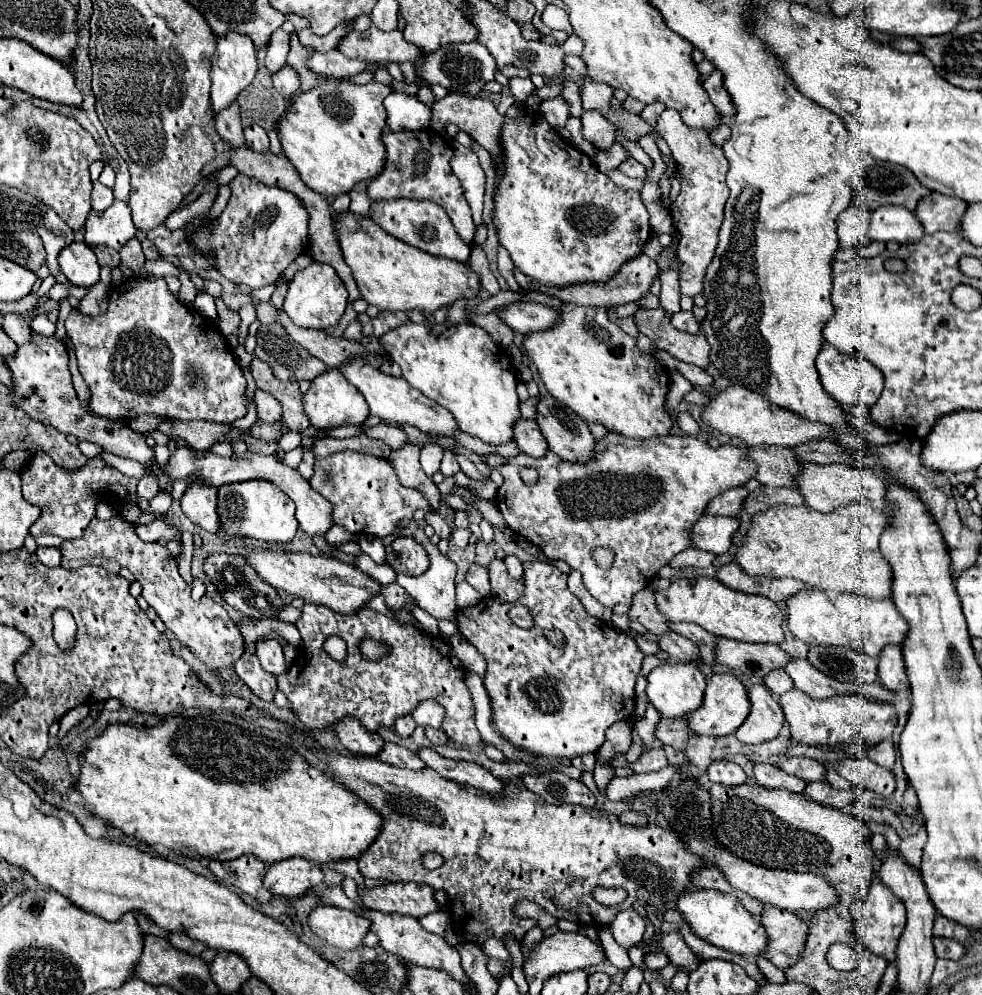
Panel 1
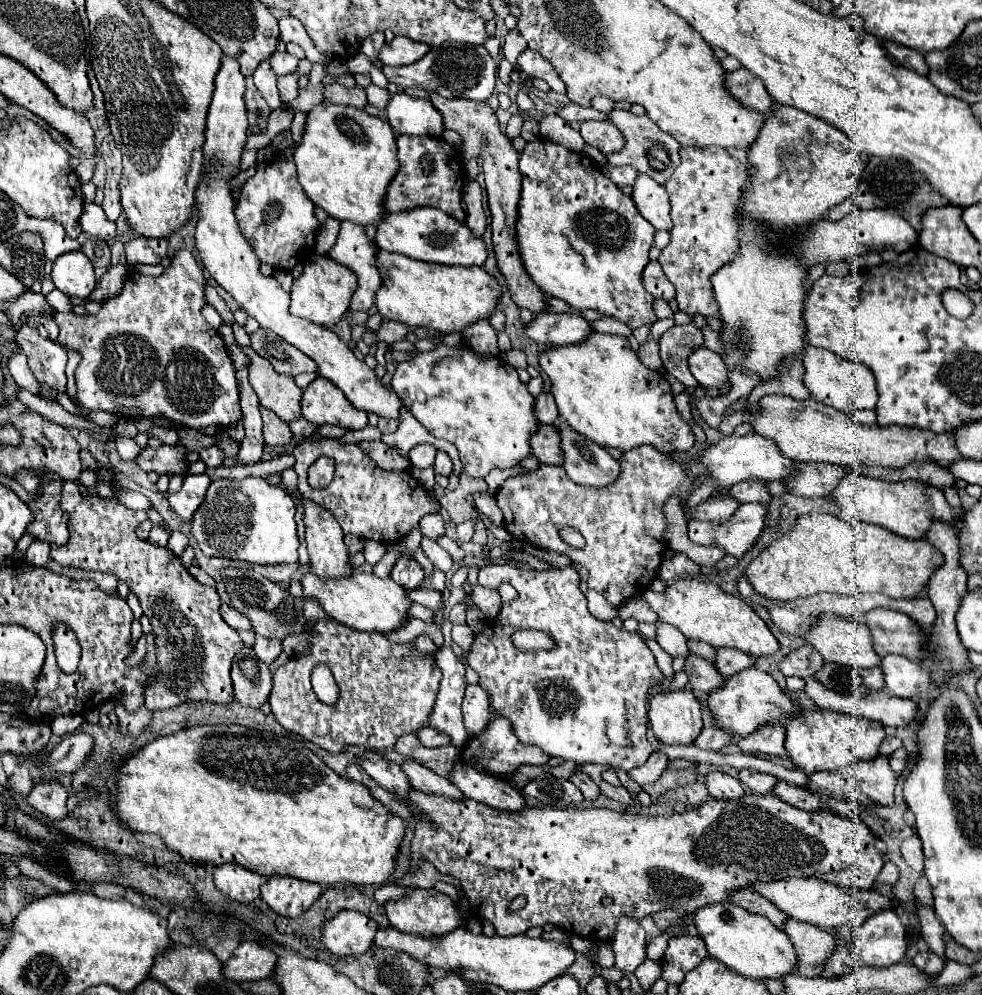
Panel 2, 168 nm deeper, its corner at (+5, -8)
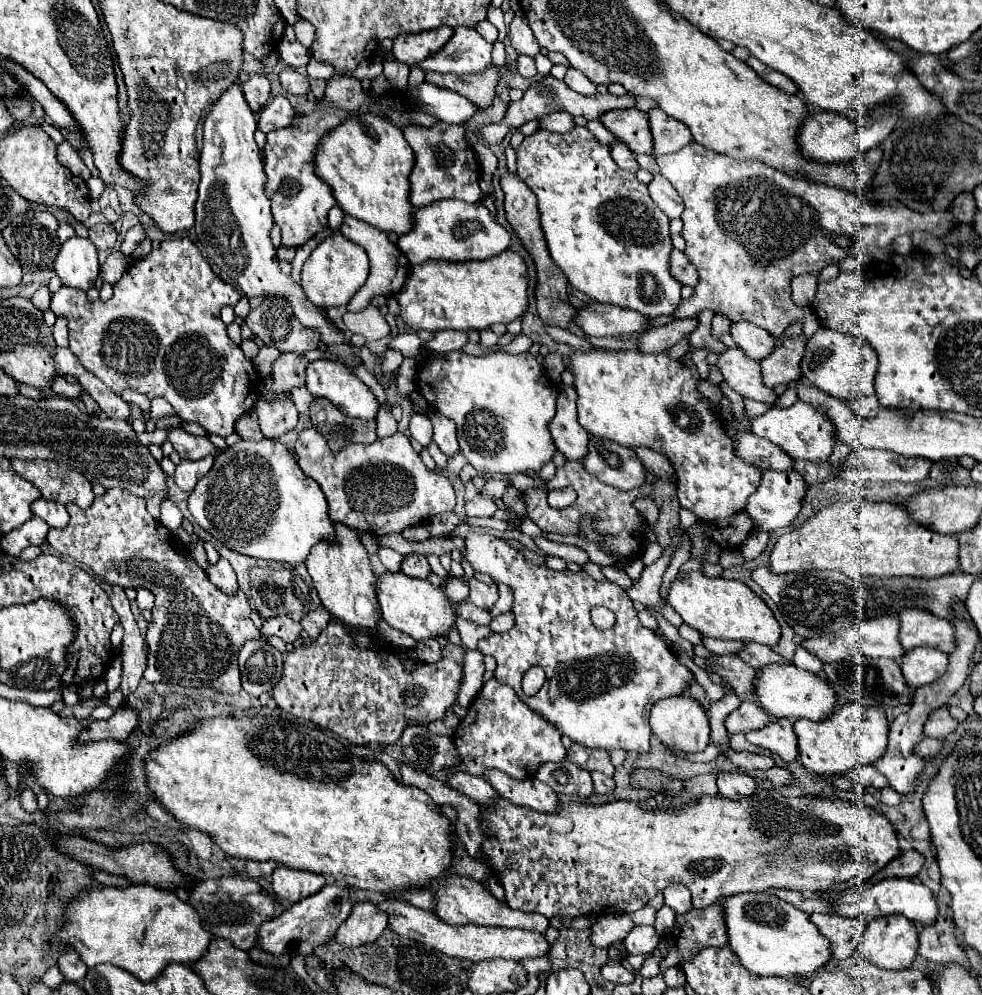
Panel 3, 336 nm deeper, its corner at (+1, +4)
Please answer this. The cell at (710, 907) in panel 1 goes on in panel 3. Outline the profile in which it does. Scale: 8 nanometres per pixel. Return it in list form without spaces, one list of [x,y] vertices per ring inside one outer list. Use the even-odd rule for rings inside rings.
[[[771,891],[727,897],[723,903],[723,921],[731,949],[751,973],[805,977],[819,971],[831,959],[831,943],[809,921],[809,915],[777,899]]]

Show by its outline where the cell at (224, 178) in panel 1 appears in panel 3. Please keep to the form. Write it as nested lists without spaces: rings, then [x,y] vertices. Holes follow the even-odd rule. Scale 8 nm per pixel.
[[[277,95],[277,97],[275,97],[273,101],[269,101],[269,105],[261,111],[257,129],[263,131],[263,133],[283,129],[283,127],[287,127],[287,125],[293,121],[293,117],[295,117],[295,109],[293,109],[291,103],[287,101],[287,97]]]

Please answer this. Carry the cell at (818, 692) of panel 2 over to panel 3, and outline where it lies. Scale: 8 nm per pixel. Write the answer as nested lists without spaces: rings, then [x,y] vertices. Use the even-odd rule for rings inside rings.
[[[941,705],[939,709],[931,711],[931,715],[927,717],[925,721],[925,727],[923,727],[923,733],[929,735],[929,737],[945,737],[947,733],[955,731],[957,729],[957,721],[949,717],[949,711],[947,711],[947,705]]]

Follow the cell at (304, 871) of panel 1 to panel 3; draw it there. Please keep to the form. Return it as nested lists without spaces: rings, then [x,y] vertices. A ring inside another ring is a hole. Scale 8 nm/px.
[[[285,865],[273,871],[273,891],[277,899],[297,903],[309,895],[315,895],[325,887],[325,877],[311,871],[297,871]]]

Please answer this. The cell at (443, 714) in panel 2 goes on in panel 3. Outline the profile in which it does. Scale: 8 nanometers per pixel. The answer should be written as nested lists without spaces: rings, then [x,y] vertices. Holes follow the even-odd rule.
[[[479,649],[475,651],[463,651],[463,683],[459,687],[459,695],[455,699],[455,705],[459,707],[469,707],[473,703],[473,699],[477,697],[477,693],[483,687],[483,653],[479,653]]]

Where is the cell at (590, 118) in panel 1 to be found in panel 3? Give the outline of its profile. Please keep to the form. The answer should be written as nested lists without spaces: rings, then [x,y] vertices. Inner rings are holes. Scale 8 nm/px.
[[[617,109],[603,113],[599,121],[629,149],[637,153],[651,153],[653,139],[649,131],[647,113],[637,109]]]

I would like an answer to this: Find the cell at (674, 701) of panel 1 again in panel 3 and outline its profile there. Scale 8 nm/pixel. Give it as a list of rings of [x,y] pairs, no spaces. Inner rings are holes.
[[[689,695],[667,697],[655,703],[655,707],[651,709],[651,729],[665,747],[671,747],[677,751],[695,753],[695,751],[703,751],[709,743],[709,723],[707,723],[705,709],[697,699]]]

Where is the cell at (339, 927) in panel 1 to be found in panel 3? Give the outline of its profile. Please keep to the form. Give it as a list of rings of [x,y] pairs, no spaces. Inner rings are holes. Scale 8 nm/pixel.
[[[371,901],[355,903],[351,915],[335,933],[335,941],[343,947],[357,947],[375,941],[387,927],[387,913]]]

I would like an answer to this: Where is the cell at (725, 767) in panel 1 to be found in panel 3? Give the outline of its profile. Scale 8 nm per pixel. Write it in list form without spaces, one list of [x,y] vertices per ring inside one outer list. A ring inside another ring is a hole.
[[[731,771],[717,773],[717,787],[719,787],[719,795],[729,799],[743,799],[757,791],[757,783],[753,777]]]

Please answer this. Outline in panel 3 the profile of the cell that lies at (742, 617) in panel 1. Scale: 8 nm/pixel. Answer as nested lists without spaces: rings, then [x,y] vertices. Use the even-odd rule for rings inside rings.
[[[701,571],[685,573],[673,581],[667,601],[687,625],[697,629],[705,637],[755,641],[769,647],[777,645],[781,639],[781,629],[771,609],[741,581],[705,577]]]

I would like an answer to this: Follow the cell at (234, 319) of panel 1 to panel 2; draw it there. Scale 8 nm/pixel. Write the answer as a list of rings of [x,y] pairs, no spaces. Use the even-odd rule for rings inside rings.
[[[241,347],[249,359],[249,383],[255,389],[261,407],[275,411],[283,421],[293,421],[301,417],[301,389],[295,385],[291,375],[281,375],[273,365],[259,357],[251,347]]]

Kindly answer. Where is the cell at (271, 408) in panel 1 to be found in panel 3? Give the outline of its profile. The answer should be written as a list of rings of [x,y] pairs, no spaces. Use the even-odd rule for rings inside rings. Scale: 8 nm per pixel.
[[[287,395],[287,401],[277,401],[277,403],[257,401],[255,411],[259,415],[259,427],[263,435],[269,439],[277,439],[287,431],[295,429],[297,417],[299,417],[289,395]]]

